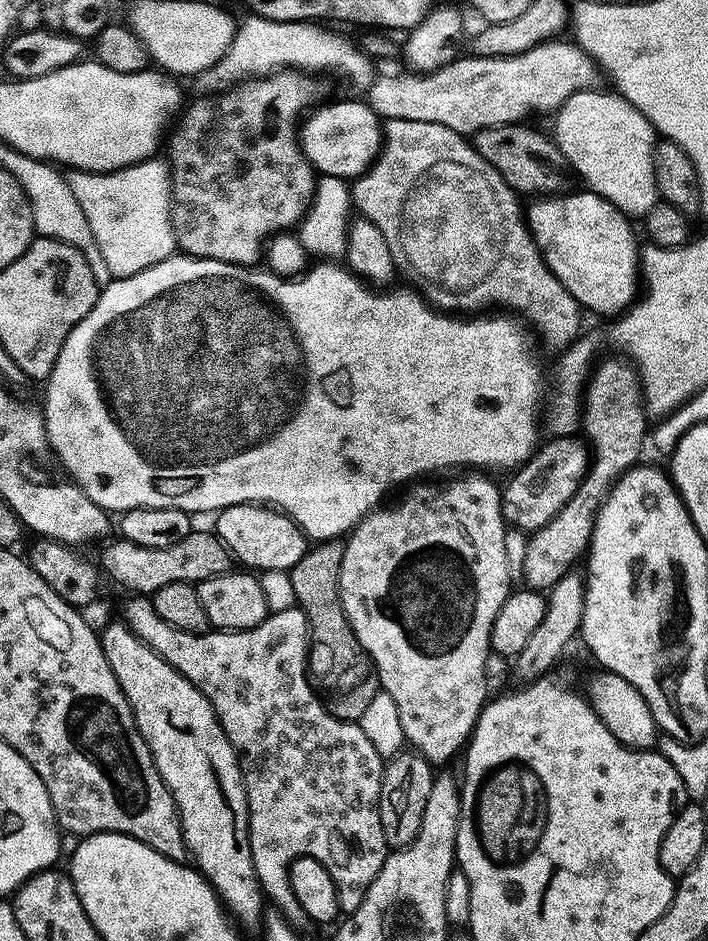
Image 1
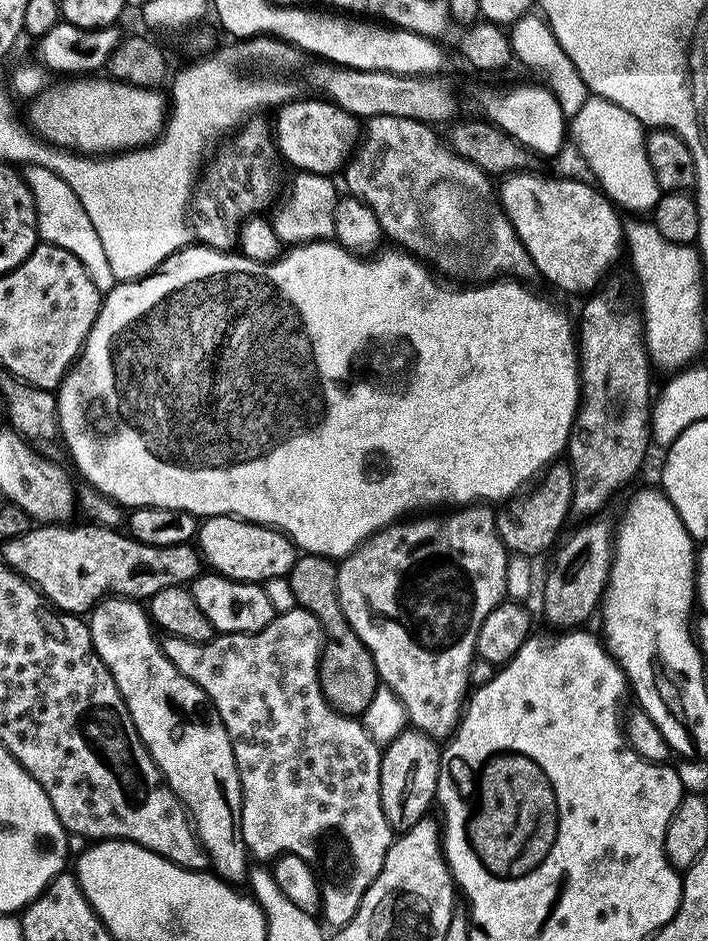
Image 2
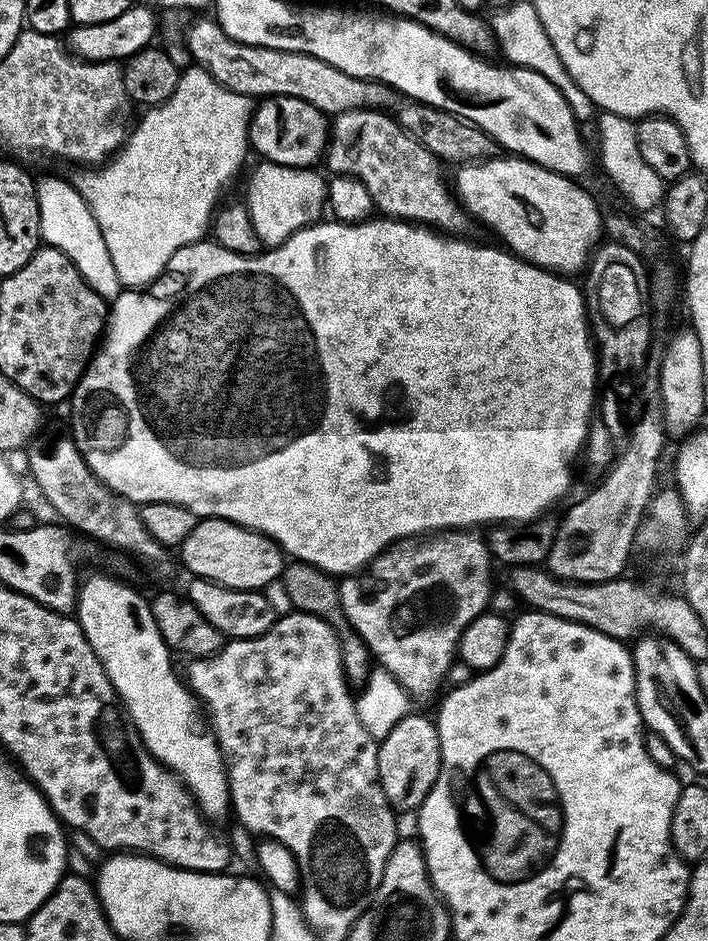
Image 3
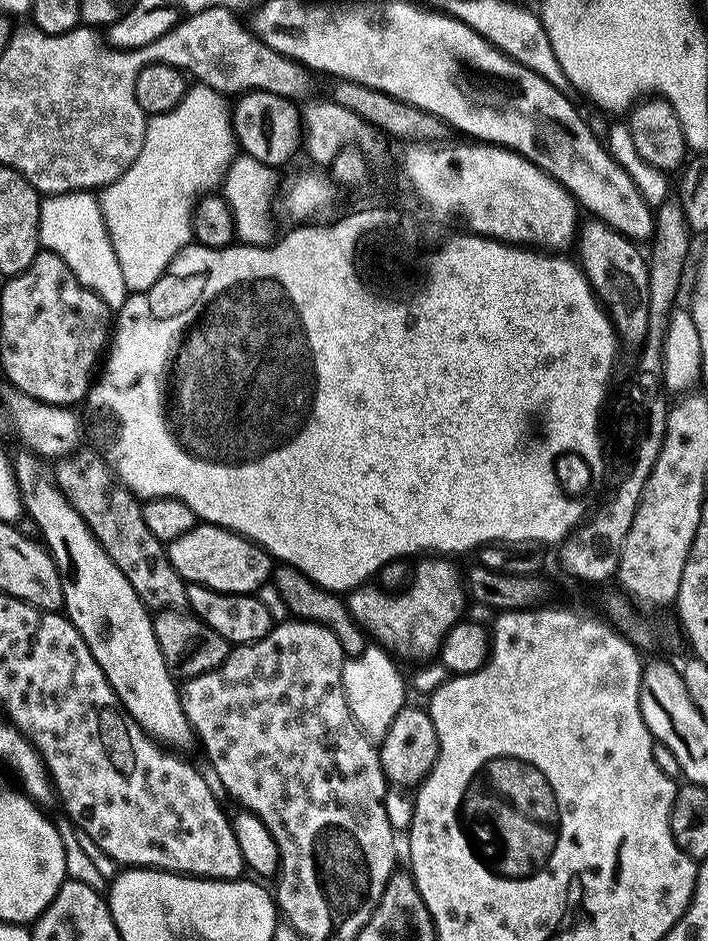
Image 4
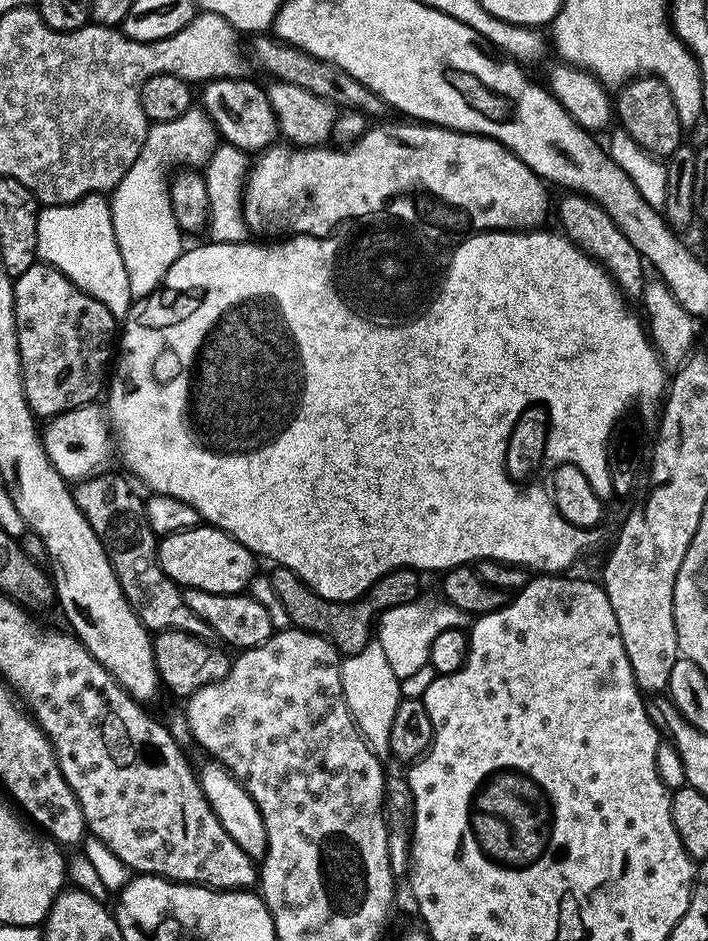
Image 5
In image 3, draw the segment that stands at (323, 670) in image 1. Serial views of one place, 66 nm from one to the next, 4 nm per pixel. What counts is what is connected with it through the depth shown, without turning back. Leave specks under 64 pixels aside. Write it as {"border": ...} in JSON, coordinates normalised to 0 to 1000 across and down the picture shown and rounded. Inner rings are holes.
{"border":[[[422,597],[408,598],[403,603],[398,620],[404,631],[410,631],[410,640],[417,649],[446,655],[475,671],[475,677],[480,680],[480,690],[483,691],[487,719],[499,728],[501,726],[504,729],[513,728],[528,713],[528,698],[514,679],[494,665],[494,661],[483,648],[479,620],[470,613],[462,612],[455,606]]]}

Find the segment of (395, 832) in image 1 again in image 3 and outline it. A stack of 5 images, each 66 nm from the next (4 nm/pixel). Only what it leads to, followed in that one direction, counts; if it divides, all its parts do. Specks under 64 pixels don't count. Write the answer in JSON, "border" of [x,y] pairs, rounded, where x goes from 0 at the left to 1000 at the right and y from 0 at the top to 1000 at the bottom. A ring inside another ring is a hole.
{"border":[[[579,759],[556,772],[551,784],[535,787],[535,793],[534,823],[548,853],[566,864],[586,864],[602,852],[607,840],[613,840],[624,818],[624,789],[617,766]]]}

